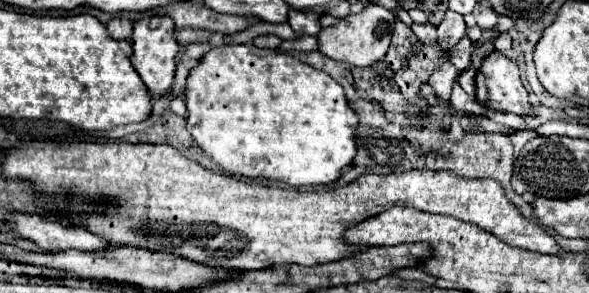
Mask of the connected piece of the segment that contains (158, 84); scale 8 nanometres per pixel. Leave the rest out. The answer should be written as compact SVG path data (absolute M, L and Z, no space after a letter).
M153 16L153 18L141 18L135 22L133 34L131 34L131 48L133 48L133 56L131 62L137 70L137 74L141 76L141 80L145 82L149 94L153 98L161 98L167 94L167 90L173 84L173 74L175 74L175 56L179 52L179 44L173 36L175 26L173 20L169 16Z

